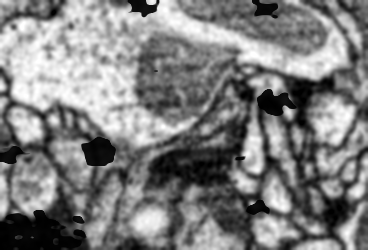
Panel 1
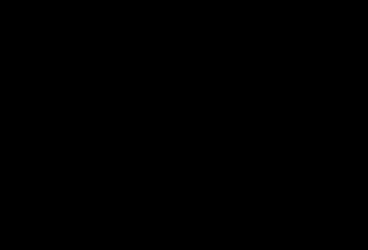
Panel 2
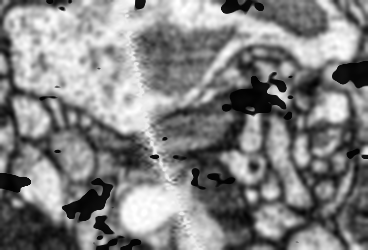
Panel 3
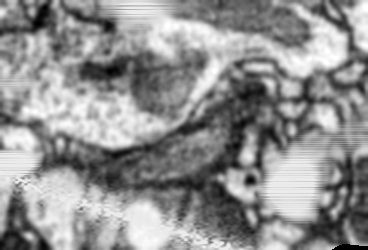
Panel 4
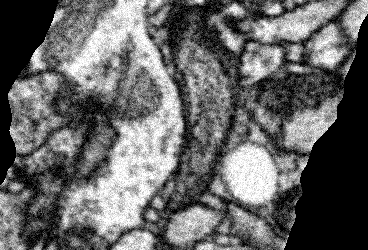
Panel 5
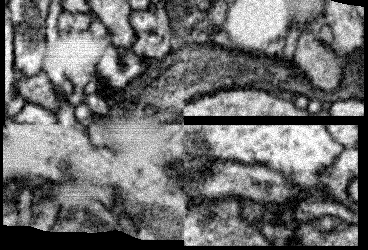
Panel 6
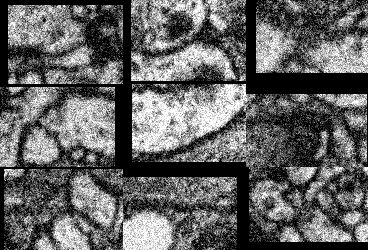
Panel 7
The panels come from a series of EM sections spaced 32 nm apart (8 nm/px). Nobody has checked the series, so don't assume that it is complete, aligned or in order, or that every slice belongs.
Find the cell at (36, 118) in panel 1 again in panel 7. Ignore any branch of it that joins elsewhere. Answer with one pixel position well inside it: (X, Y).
(40, 148)

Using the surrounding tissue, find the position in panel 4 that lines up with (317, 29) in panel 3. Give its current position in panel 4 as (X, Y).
(300, 39)

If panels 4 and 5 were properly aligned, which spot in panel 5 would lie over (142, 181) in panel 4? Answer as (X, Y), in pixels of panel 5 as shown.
(213, 154)

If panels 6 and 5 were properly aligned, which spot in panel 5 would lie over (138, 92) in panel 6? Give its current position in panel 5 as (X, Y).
(208, 37)

